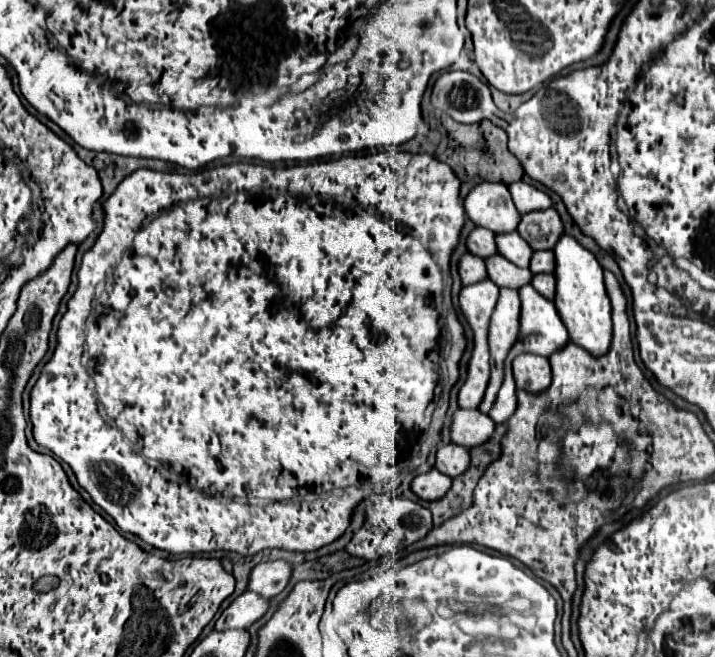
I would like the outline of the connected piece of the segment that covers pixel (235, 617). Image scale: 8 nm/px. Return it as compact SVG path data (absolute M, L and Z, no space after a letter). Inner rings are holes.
M241 593L217 619L215 629L247 629L251 623L255 623L263 613L267 611L267 599L259 597L255 593Z

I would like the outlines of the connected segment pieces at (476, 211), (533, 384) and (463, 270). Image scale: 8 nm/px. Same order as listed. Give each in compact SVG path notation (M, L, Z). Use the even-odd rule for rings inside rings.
M481 181L473 185L465 197L465 211L475 225L491 229L493 233L515 231L517 221L521 219L507 185L495 181Z
M521 353L513 359L513 375L519 389L539 393L551 383L549 359L535 353Z
M463 253L461 259L459 259L459 275L461 275L461 281L463 285L467 283L477 283L481 281L481 277L485 277L485 263L481 257L473 255L473 253Z

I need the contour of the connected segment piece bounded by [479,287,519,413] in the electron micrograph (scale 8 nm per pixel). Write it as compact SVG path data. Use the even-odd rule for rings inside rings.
M499 289L499 299L493 309L489 321L489 365L491 377L485 391L485 397L479 403L481 413L489 413L489 405L493 405L497 389L503 381L503 361L507 357L509 345L517 341L517 321L519 321L519 295L517 289Z

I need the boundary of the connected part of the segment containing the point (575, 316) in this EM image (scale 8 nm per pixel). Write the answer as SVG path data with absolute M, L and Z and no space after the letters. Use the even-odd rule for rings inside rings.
M563 233L553 249L555 253L555 307L569 331L569 339L591 355L607 353L611 343L611 303L603 283L603 267L575 237Z

